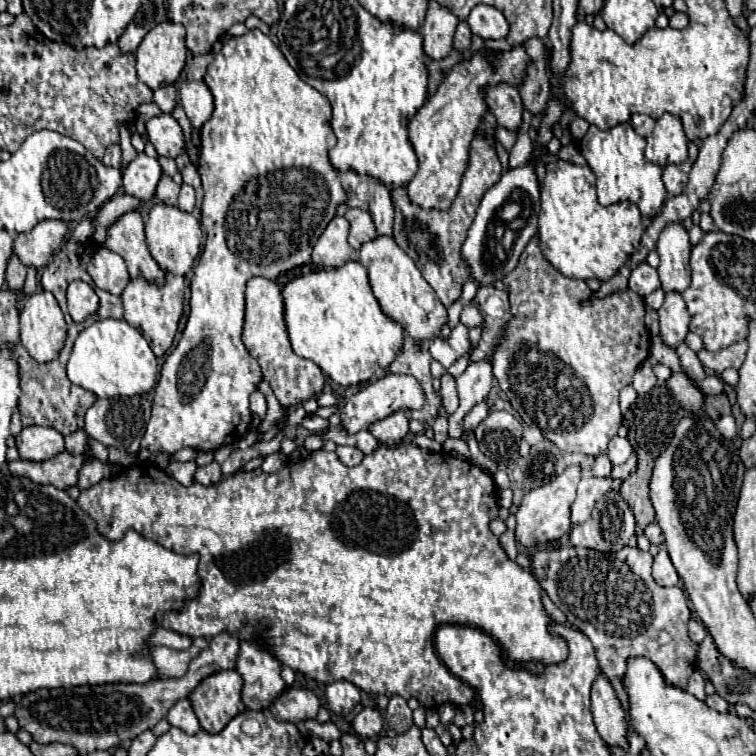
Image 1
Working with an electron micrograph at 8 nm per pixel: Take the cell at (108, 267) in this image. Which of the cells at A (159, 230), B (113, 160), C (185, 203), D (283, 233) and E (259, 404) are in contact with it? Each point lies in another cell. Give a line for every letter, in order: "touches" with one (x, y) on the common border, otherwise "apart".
A: apart
B: apart
C: apart
D: apart
E: apart

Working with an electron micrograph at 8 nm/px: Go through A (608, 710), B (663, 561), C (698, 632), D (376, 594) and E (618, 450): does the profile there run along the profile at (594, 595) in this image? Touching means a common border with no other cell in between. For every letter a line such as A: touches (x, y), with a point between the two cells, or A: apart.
A: touches (614, 689)
B: touches (656, 580)
C: touches (688, 634)
D: touches (537, 580)
E: apart

